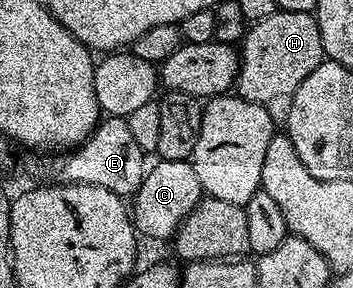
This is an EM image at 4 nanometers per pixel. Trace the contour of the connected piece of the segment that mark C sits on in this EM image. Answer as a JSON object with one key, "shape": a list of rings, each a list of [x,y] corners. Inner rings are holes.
{"shape":[[[159,159],[143,175],[140,188],[133,195],[130,208],[134,229],[141,237],[154,240],[171,239],[183,219],[194,210],[203,197],[202,185],[196,176],[193,163],[184,161],[164,161]]]}

